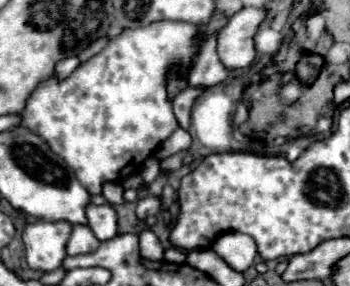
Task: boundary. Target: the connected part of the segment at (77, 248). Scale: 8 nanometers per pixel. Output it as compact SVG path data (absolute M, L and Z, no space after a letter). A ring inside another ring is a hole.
M73 226L71 238L67 242L67 254L69 256L79 256L79 254L89 254L93 250L97 250L101 242L97 240L97 236L87 228L87 226Z

